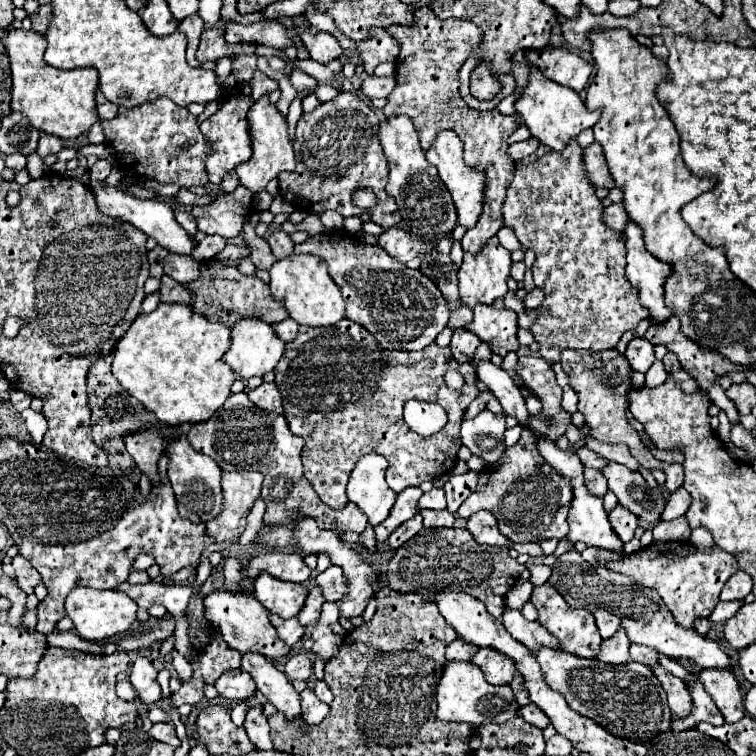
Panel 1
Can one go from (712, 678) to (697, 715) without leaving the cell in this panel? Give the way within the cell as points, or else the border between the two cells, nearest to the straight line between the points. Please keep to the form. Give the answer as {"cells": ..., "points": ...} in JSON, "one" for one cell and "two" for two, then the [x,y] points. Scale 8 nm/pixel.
{"cells":"two","points":[[696,680],[699,680],[704,685],[706,692],[712,697],[720,712],[725,716],[726,723]]}

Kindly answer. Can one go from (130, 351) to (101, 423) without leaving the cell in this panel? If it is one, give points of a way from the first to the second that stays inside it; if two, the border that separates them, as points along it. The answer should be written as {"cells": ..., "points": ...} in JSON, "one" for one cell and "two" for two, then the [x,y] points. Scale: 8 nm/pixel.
{"cells":"two","points":[[113,353],[114,359],[111,371],[114,378],[139,403],[142,403],[143,407],[154,412],[162,424],[180,425]]}

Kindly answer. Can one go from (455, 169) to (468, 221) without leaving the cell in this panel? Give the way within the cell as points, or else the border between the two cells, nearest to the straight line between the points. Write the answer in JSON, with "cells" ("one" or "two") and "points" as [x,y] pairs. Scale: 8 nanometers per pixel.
{"cells":"one","points":[[472,195]]}

